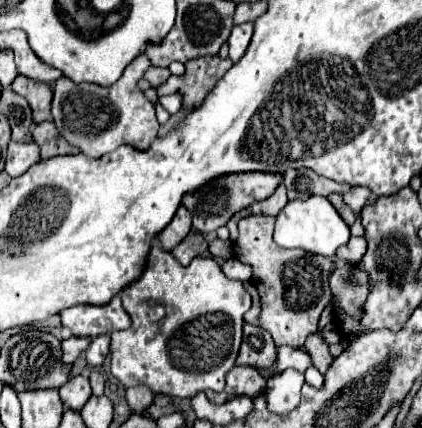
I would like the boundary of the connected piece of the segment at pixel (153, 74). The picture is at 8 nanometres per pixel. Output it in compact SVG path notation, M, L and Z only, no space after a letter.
M154 66L148 68L146 74L144 74L144 78L152 84L152 88L156 88L156 86L162 84L162 82L166 82L168 76L170 76L170 70L168 70L168 68L154 68Z

